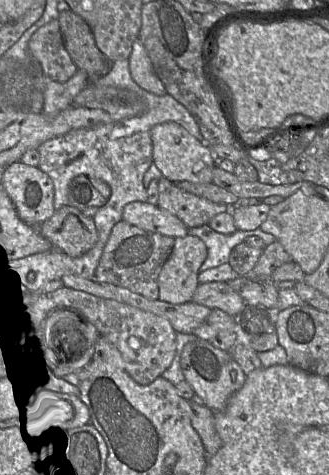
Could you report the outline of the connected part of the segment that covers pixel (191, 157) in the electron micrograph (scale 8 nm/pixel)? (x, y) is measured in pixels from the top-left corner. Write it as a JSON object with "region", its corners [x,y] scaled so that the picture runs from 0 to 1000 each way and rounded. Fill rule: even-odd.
{"region":[[[498,257],[462,267],[462,324],[465,343],[489,360],[495,373],[526,385],[574,381],[587,385],[644,383],[644,364],[653,354],[650,324],[635,305],[599,295],[559,267],[535,257]]]}

